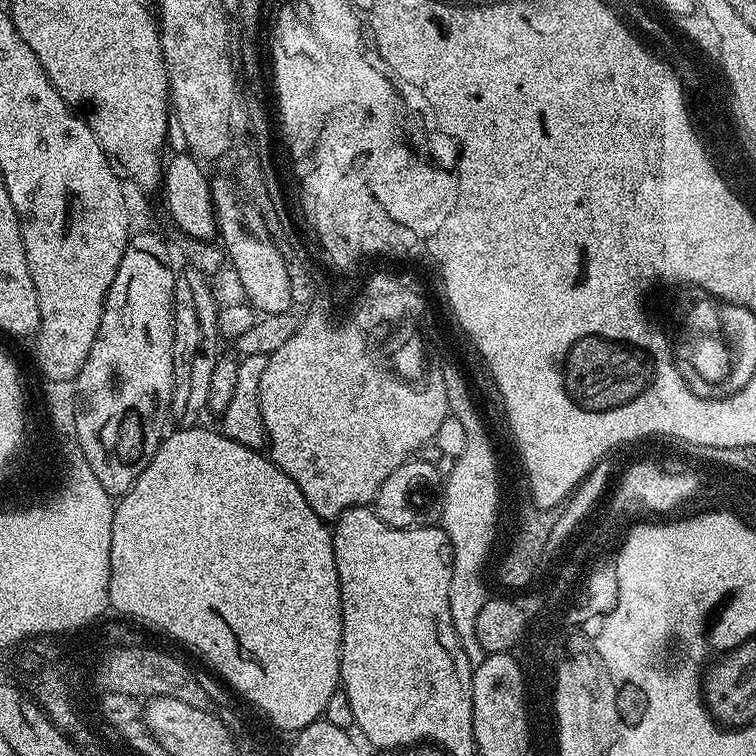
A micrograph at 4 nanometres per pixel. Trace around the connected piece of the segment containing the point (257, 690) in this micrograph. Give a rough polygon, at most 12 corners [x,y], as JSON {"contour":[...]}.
{"contour":[[177,427],[115,501],[108,602],[295,734],[341,687],[332,533]]}

